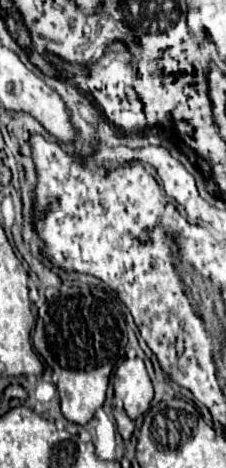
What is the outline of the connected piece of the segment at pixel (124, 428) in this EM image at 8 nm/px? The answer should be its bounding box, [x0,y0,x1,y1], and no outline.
[113,408,135,441]

